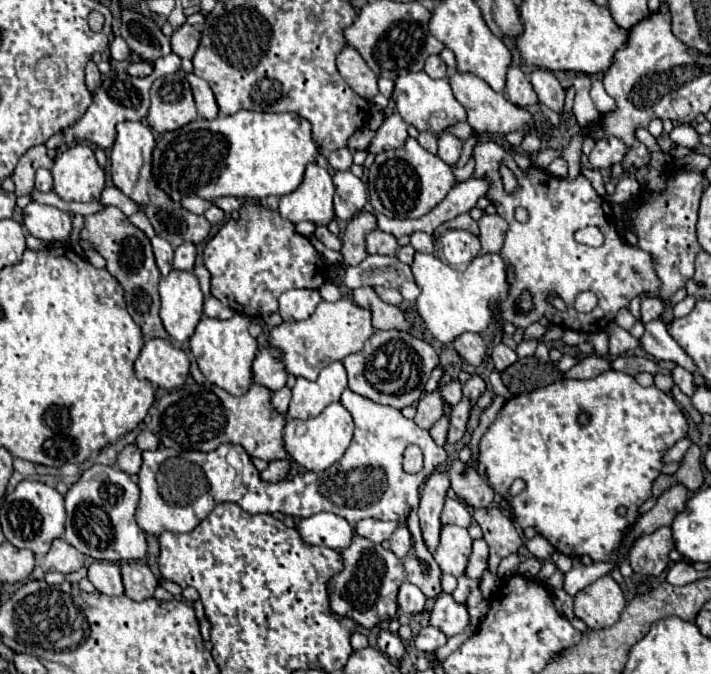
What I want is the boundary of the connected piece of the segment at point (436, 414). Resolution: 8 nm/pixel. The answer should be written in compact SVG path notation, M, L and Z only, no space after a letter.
M432 391L418 401L418 413L414 417L414 423L422 429L430 429L436 421L442 419L442 415L444 415L444 399L440 391Z

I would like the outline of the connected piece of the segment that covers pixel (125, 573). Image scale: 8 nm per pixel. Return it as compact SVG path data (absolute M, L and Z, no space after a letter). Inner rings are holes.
M124 561L120 569L126 597L130 597L132 601L144 601L154 595L158 581L148 569L148 565L142 565L138 561Z

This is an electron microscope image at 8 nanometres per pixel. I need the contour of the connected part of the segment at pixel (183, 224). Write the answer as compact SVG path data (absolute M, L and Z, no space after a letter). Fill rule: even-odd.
M122 121L120 125L116 125L116 141L110 149L110 173L114 185L124 195L132 197L142 205L142 211L150 219L156 233L164 237L172 247L178 247L186 241L194 245L206 241L206 237L210 235L210 223L206 221L206 217L182 209L162 189L156 187L156 181L152 177L152 149L154 149L154 135L148 125L144 125L142 121Z

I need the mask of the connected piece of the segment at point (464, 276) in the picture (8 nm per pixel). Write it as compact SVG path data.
M416 253L410 265L416 285L420 287L420 297L416 299L416 311L422 317L426 329L440 343L452 343L462 333L482 333L494 321L490 309L492 301L500 301L508 293L506 265L500 255L480 255L466 271L456 271L442 263L436 255Z

